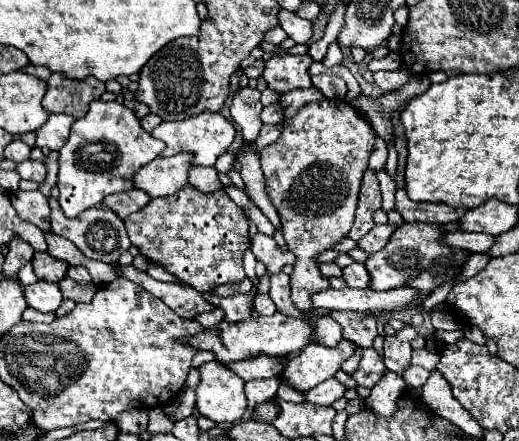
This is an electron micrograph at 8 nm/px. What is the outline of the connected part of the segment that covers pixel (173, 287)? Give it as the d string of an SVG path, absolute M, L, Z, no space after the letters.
M132 265L128 267L118 267L120 275L124 275L126 279L134 281L136 285L144 287L146 291L150 291L152 295L156 295L158 299L162 299L170 309L174 309L180 317L186 319L194 319L196 315L214 309L210 303L206 303L200 293L188 285L176 285L176 283L162 283L152 279L148 273L142 273L138 269L134 269Z

